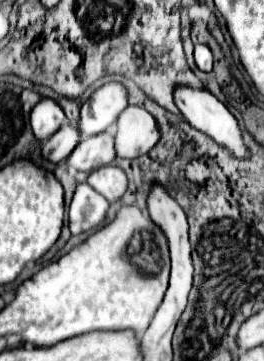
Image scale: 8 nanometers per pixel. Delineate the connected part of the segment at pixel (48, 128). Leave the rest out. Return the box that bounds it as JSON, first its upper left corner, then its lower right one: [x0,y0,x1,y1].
[31,98,67,142]

